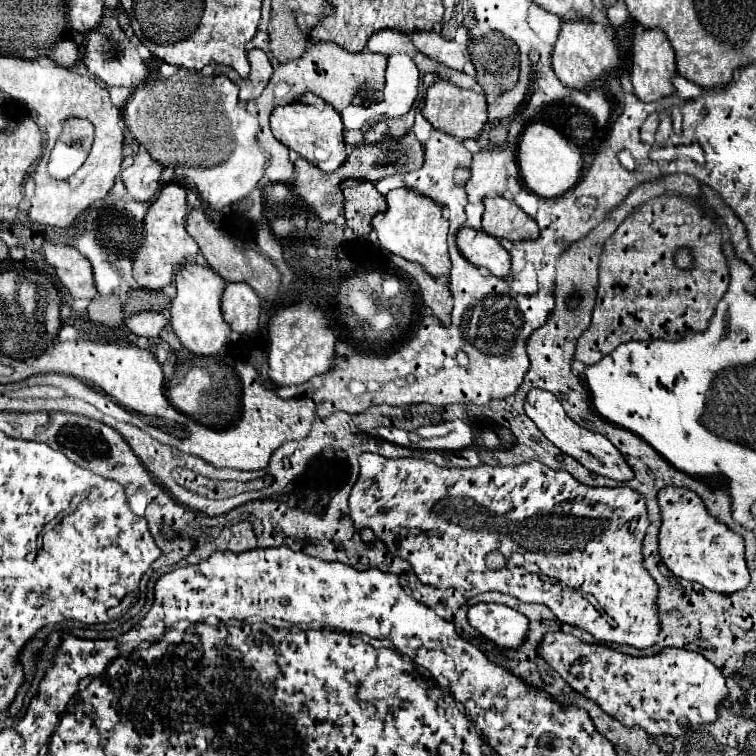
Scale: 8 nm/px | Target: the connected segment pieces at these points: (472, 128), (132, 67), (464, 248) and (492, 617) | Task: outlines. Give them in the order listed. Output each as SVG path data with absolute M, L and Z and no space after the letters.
M437 79L435 85L427 89L425 103L421 109L421 115L439 131L449 133L457 139L475 139L481 135L485 123L487 123L487 101L485 95L461 89L457 85L451 85L443 79Z
M115 9L105 11L105 17L97 31L93 31L91 35L89 33L83 35L81 53L83 53L83 63L87 65L87 69L95 77L99 77L107 87L137 87L147 77L147 65L143 63L137 47L125 37L123 29L119 29Z
M463 227L457 233L457 247L463 253L467 261L471 261L475 267L485 267L489 269L495 277L509 277L511 269L511 255L501 247L499 239L479 233L475 229Z
M497 603L473 605L469 609L469 623L499 647L519 647L529 627L525 615Z

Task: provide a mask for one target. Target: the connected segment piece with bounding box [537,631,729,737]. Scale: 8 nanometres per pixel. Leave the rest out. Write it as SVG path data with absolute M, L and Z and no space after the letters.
M555 631L543 635L537 653L577 691L593 699L605 713L619 719L625 727L641 727L647 735L685 735L685 727L677 719L687 719L689 725L717 721L717 707L729 695L725 677L701 653L669 647L651 657L629 657L609 649L607 645L589 645L573 635Z

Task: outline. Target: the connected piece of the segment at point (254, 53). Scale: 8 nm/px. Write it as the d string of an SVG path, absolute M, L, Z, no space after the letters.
M251 49L247 53L247 59L251 63L251 73L249 73L247 79L239 79L237 73L231 67L225 67L225 65L215 67L217 75L227 75L239 87L239 99L241 101L251 101L251 99L259 97L263 93L263 89L267 87L267 83L271 79L271 73L273 73L273 67L271 67L265 51Z

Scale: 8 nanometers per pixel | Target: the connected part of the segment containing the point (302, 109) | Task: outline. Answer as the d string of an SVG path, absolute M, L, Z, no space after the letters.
M307 93L301 101L285 107L275 107L271 113L271 129L273 135L287 145L291 151L299 153L301 157L309 159L313 165L317 165L325 173L337 171L347 159L345 143L343 143L343 123L341 115L325 101L321 101L317 95Z

